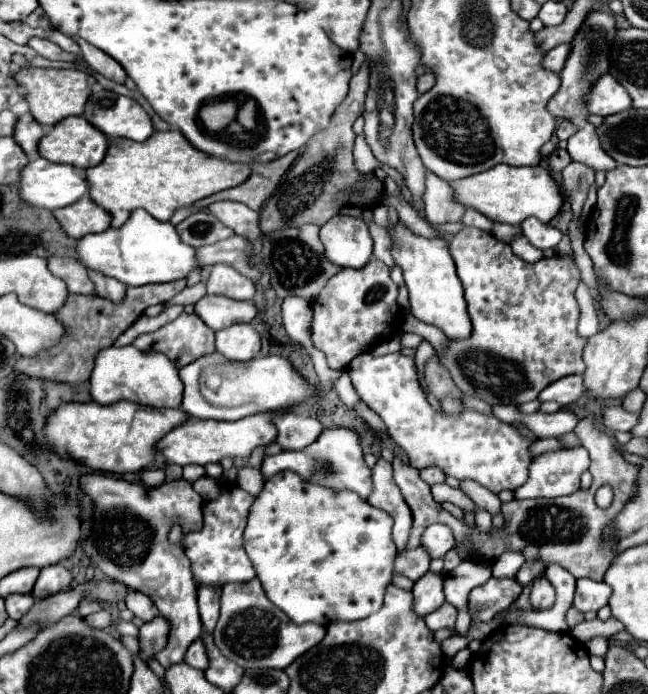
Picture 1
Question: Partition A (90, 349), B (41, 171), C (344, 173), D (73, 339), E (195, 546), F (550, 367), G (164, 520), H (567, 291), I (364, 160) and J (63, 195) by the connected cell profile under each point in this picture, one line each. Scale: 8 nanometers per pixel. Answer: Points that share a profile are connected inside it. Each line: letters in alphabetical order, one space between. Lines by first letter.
A D
B J
C
E
F H
G
I

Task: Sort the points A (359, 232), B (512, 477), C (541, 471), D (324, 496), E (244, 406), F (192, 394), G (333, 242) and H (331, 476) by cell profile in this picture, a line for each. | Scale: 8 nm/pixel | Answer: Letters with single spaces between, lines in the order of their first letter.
A G
B
C
D
E F
H

